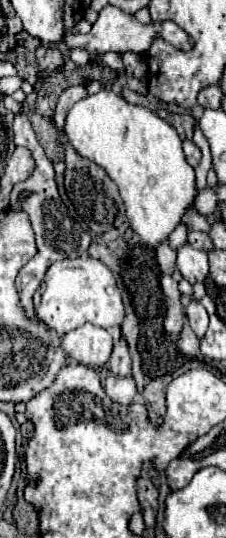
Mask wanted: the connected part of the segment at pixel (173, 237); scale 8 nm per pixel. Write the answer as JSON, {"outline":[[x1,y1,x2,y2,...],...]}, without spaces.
{"outline":[[181,222,171,234,169,234,169,244,173,250,177,250,181,244,187,242,187,226]]}

